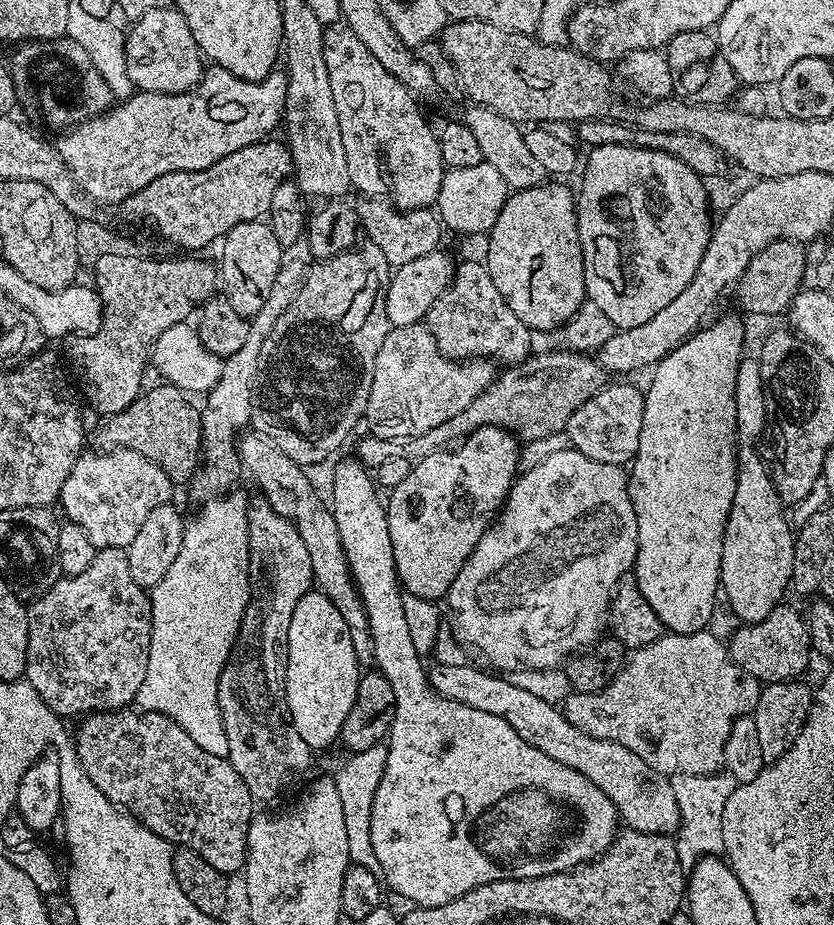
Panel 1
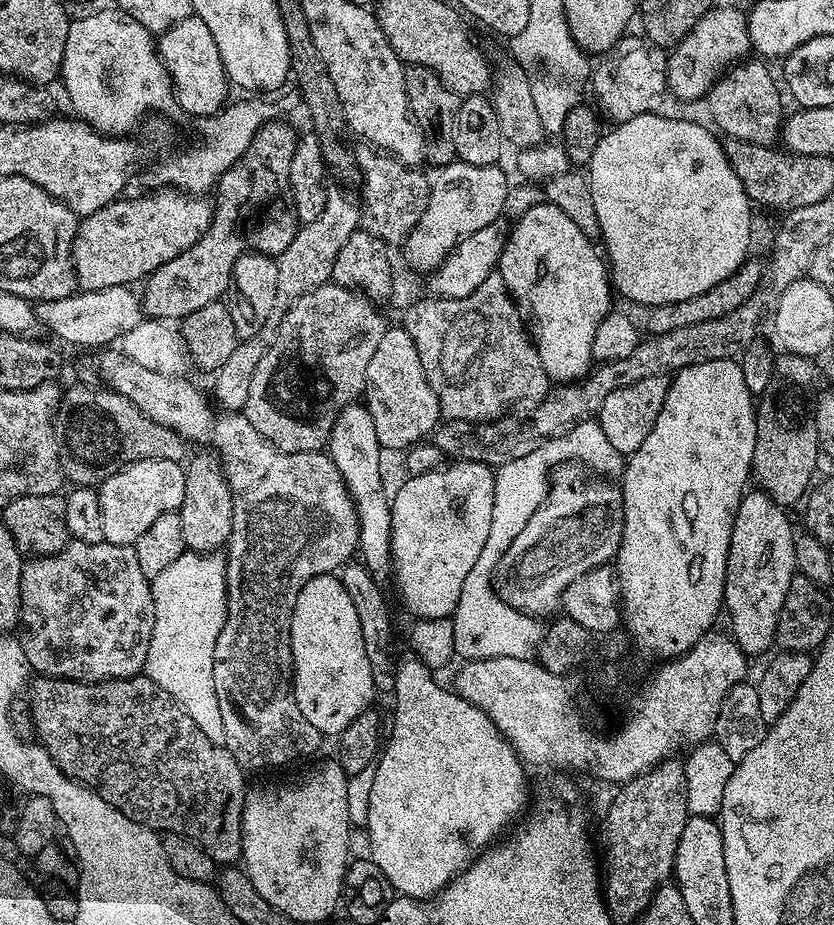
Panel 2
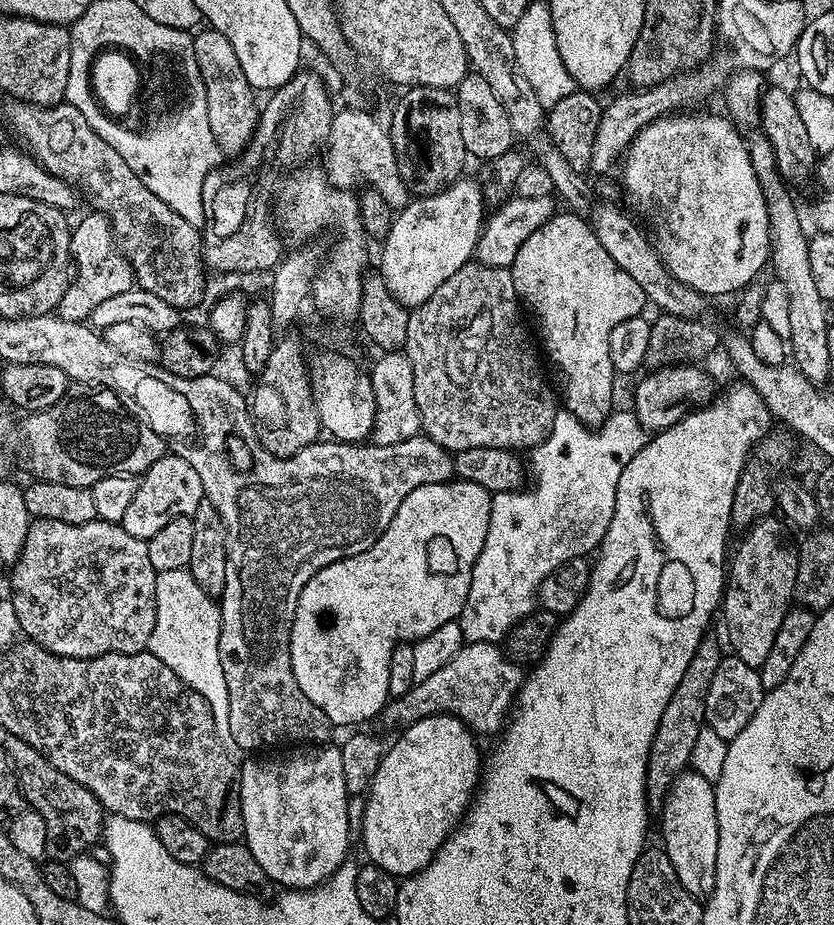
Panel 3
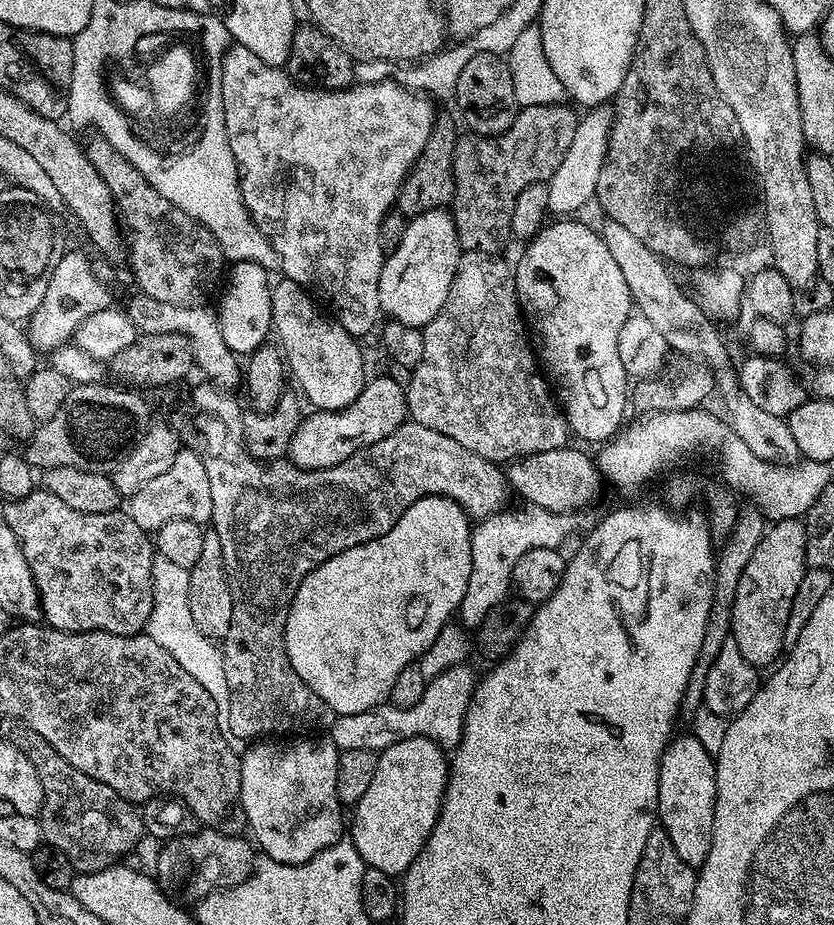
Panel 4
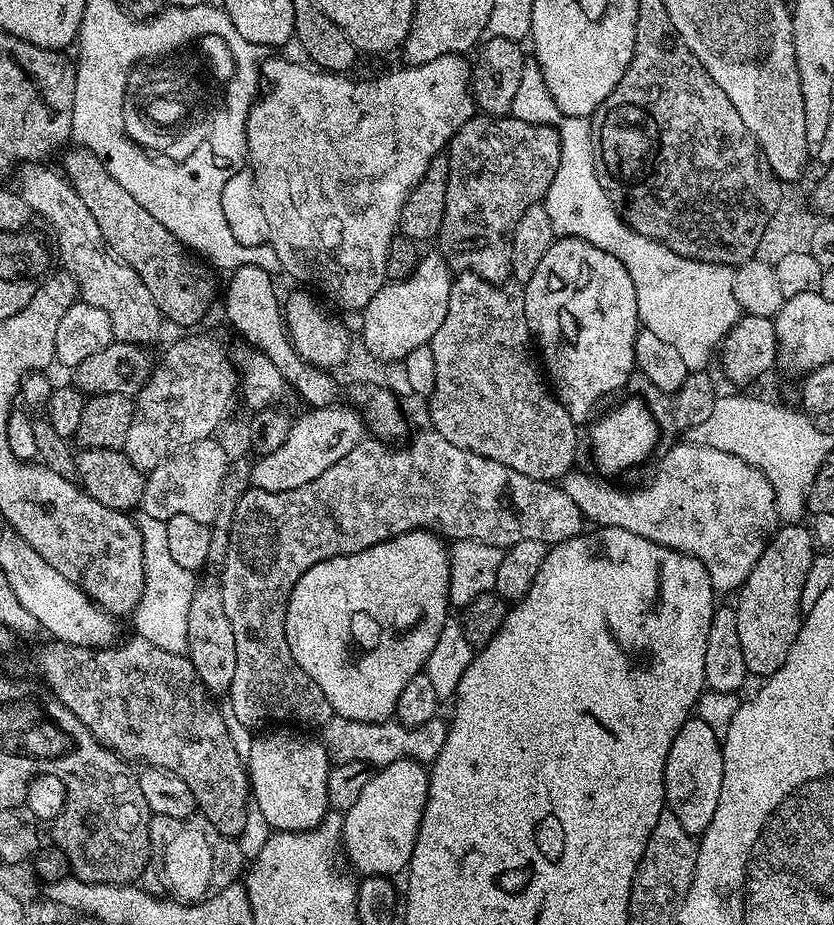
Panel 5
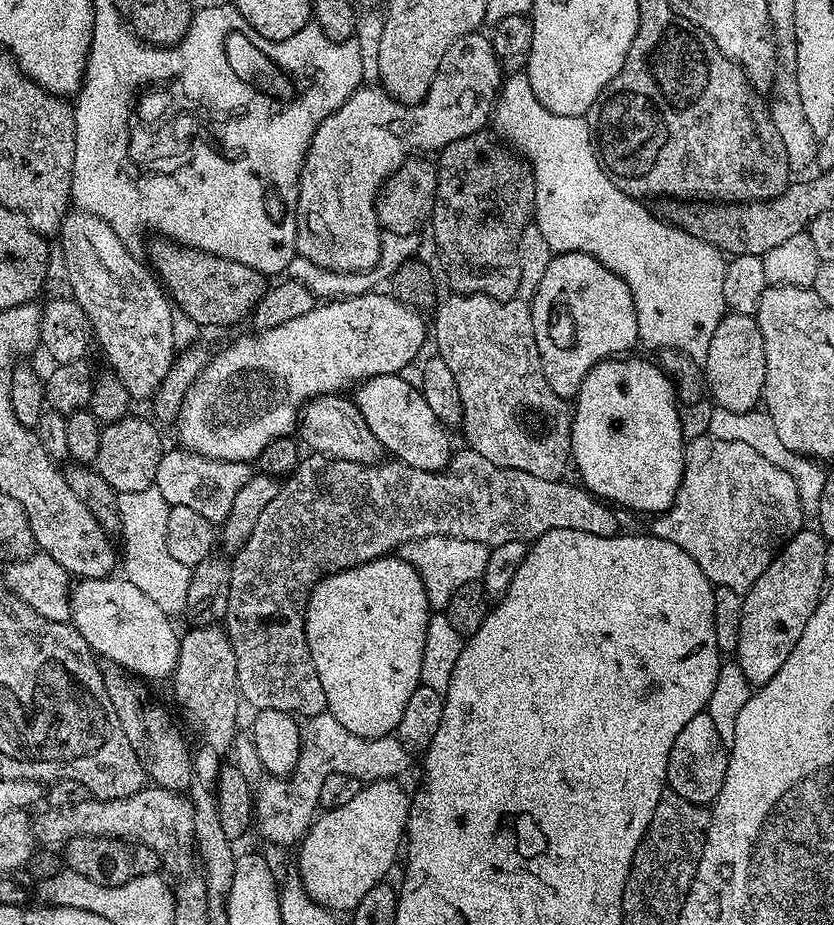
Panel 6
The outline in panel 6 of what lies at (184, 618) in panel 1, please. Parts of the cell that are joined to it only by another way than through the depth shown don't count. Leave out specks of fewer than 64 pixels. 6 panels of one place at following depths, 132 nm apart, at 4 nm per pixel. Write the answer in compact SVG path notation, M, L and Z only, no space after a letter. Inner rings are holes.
M153 486L137 492L121 492L116 498L116 513L120 516L119 535L124 535L122 576L156 602L159 609L169 614L183 613L192 569L182 566L182 562L174 562L166 546L166 518L170 518L170 506L166 498L162 498L162 490Z

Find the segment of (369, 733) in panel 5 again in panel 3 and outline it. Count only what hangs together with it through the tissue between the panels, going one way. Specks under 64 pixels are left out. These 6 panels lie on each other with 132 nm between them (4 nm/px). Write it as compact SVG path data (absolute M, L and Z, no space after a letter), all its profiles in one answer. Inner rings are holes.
M466 642L442 670L430 674L430 678L416 681L406 694L389 699L378 720L388 728L403 730L427 716L447 714L457 716L473 734L495 737L510 715L524 678L521 665L508 659L503 647L486 642Z

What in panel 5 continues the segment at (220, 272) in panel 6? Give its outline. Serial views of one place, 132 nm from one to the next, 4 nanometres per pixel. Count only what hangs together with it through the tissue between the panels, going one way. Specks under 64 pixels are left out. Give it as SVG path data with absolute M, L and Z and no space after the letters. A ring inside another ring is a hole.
M72 146L63 156L63 175L78 198L86 202L86 210L94 214L94 222L98 222L98 230L102 230L102 238L112 255L123 260L139 274L146 290L150 290L154 302L167 319L169 316L176 324L194 323L207 310L208 303L212 300L211 278L198 265L184 261L185 245L177 240L174 233L166 230L158 218L134 202L134 198L130 198L122 186L118 186L116 179L108 173L105 164L95 154L87 148Z

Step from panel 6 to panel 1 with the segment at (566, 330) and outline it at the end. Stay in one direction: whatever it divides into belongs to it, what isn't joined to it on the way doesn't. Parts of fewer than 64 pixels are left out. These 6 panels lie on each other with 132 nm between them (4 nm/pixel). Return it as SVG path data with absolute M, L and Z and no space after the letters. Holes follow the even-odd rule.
M545 182L513 191L498 214L498 222L486 233L487 240L490 278L494 278L494 286L498 286L498 294L502 294L506 306L510 306L533 333L559 329L584 305L584 259L578 238L576 198L573 189L568 189L564 182Z

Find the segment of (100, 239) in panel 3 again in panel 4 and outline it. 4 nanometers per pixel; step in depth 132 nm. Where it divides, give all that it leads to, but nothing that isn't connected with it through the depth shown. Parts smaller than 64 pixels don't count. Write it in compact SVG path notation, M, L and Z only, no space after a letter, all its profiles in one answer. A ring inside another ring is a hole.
M68 252L59 257L46 286L46 298L38 310L26 321L26 331L32 339L32 345L41 353L51 354L63 348L75 337L78 326L90 318L90 314L98 314L98 310L109 307L113 303L108 288L96 277L92 264L80 252Z

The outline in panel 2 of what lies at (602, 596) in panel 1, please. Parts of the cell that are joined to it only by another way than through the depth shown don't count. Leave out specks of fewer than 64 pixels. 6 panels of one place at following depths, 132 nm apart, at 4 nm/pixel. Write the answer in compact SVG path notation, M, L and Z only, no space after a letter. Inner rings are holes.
M560 466L553 471L547 500L526 522L522 534L510 542L496 567L494 587L500 599L530 616L551 617L574 578L615 561L622 542L624 493L612 484L611 479L589 474L580 466Z

